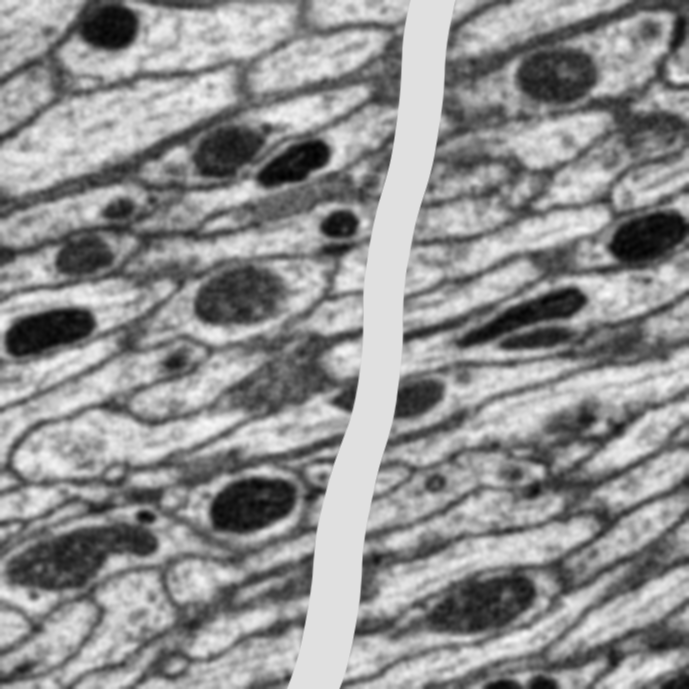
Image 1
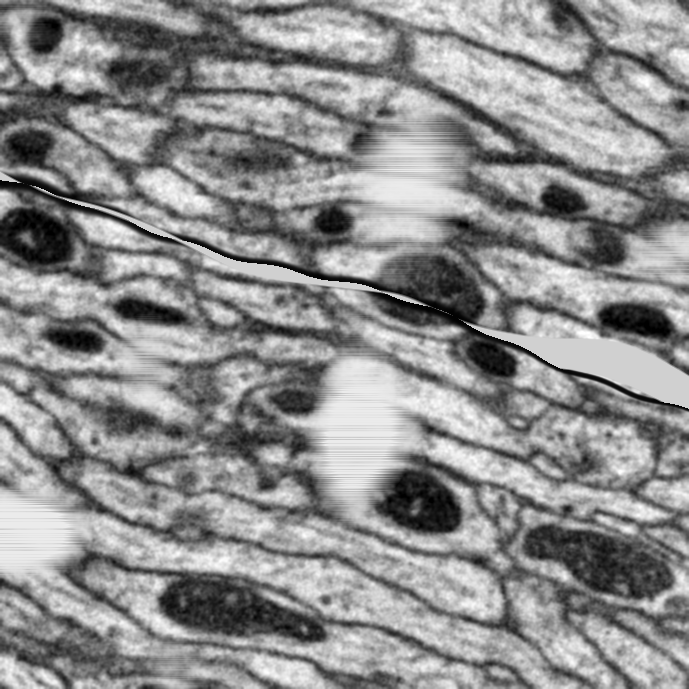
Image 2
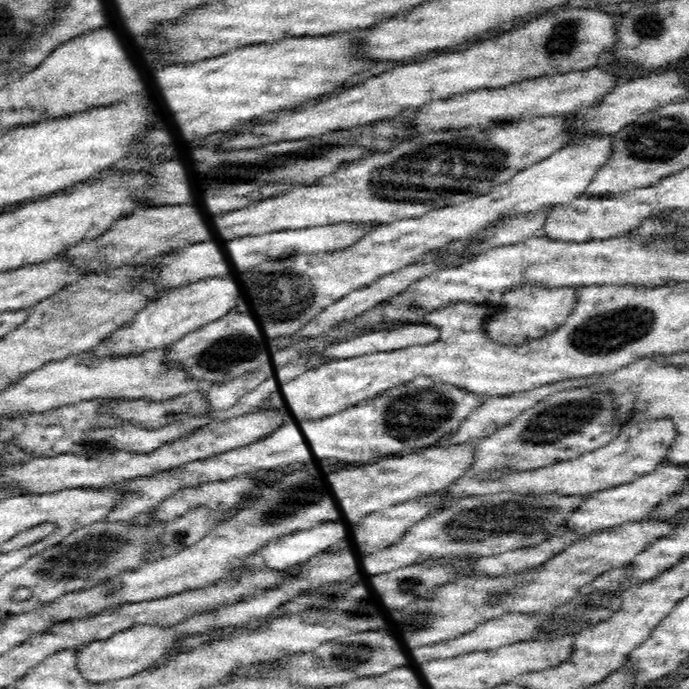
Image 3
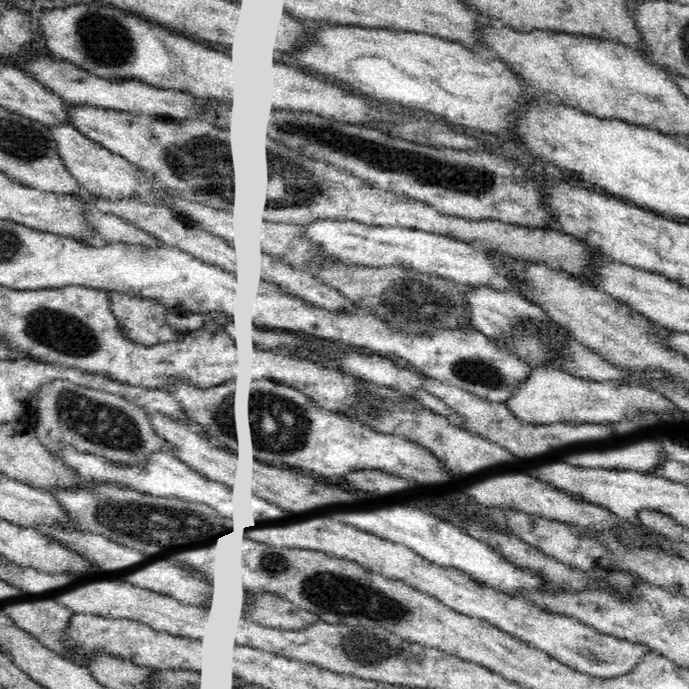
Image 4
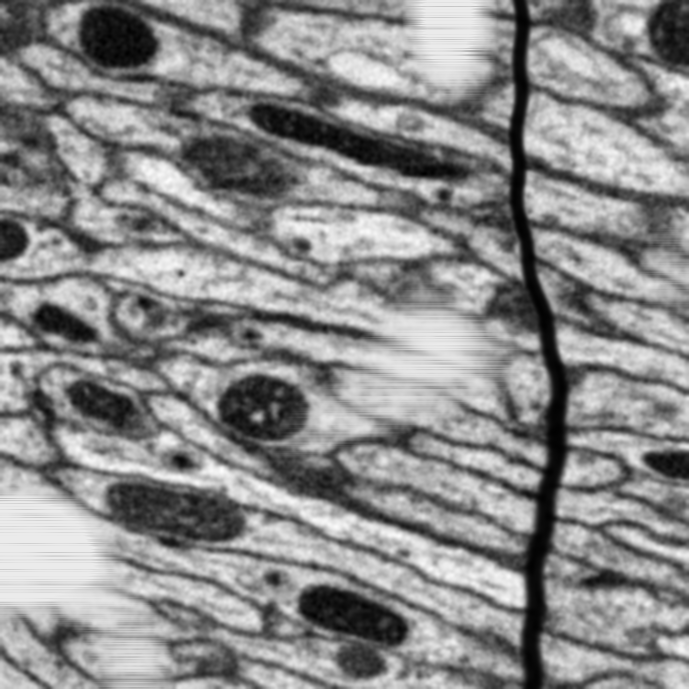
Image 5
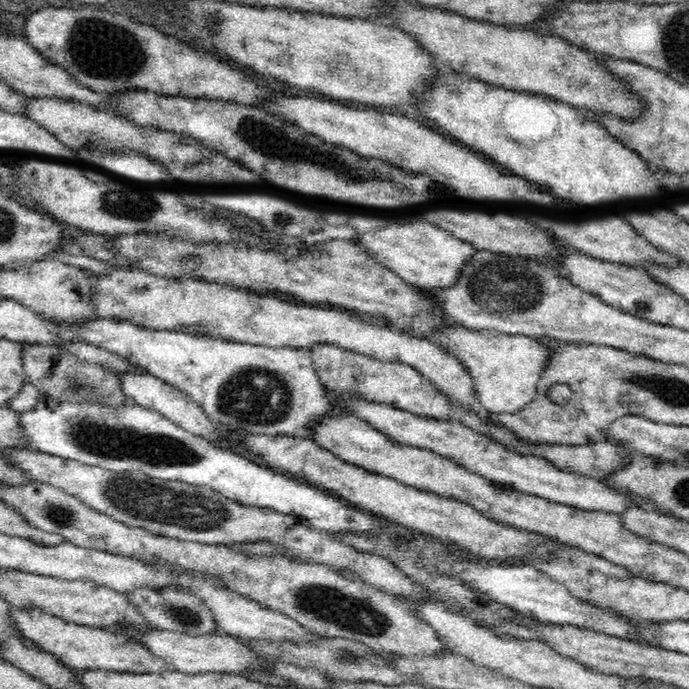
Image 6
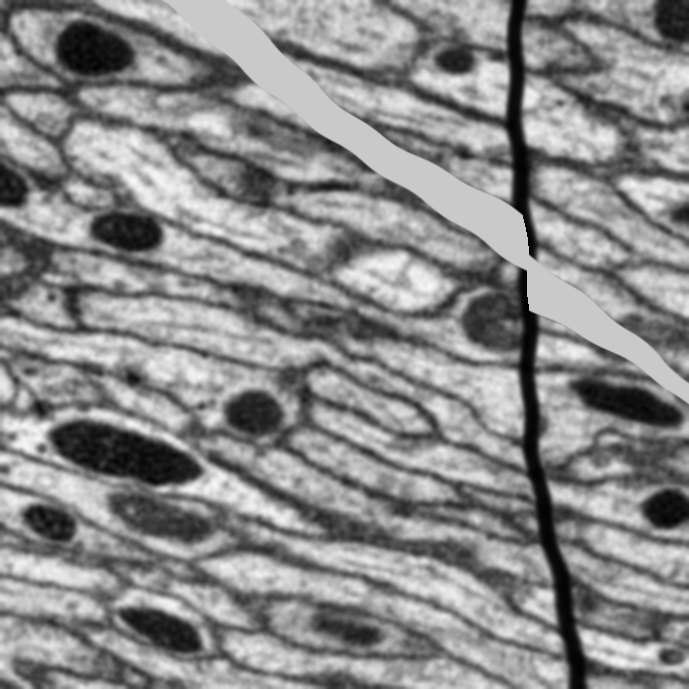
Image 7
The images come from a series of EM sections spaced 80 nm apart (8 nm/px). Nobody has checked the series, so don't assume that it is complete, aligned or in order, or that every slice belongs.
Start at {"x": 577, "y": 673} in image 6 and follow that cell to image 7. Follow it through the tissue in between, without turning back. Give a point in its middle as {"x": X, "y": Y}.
{"x": 553, "y": 678}

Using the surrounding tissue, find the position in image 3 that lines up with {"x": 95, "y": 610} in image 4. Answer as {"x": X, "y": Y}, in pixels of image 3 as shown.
{"x": 560, "y": 633}

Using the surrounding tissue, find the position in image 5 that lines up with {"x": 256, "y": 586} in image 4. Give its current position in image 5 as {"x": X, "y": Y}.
{"x": 256, "y": 598}

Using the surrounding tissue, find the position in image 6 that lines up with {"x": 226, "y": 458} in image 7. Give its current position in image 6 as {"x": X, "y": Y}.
{"x": 224, "y": 443}

